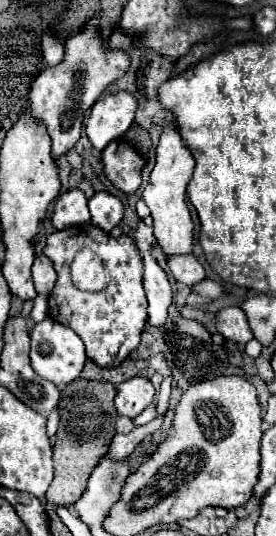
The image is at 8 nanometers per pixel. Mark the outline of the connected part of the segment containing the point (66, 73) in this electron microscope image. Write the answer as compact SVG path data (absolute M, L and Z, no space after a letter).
M90 19L82 33L70 37L64 43L66 45L64 61L56 67L44 69L34 81L30 91L30 115L46 127L52 139L52 159L62 157L78 143L82 121L88 109L94 105L98 95L108 87L108 83L116 81L128 71L128 53L108 49L108 45L100 39L98 31L92 31L92 25L96 23L98 23L96 19Z

